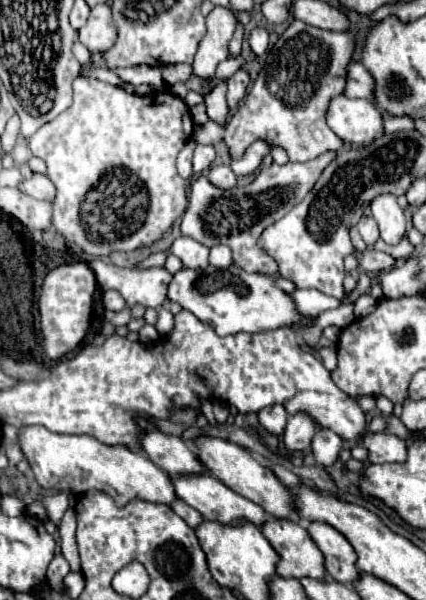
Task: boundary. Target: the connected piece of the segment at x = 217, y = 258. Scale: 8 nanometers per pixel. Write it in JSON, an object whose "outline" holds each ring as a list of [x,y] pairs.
{"outline":[[[224,244],[210,248],[210,264],[216,268],[228,268],[232,264],[232,252]]]}

